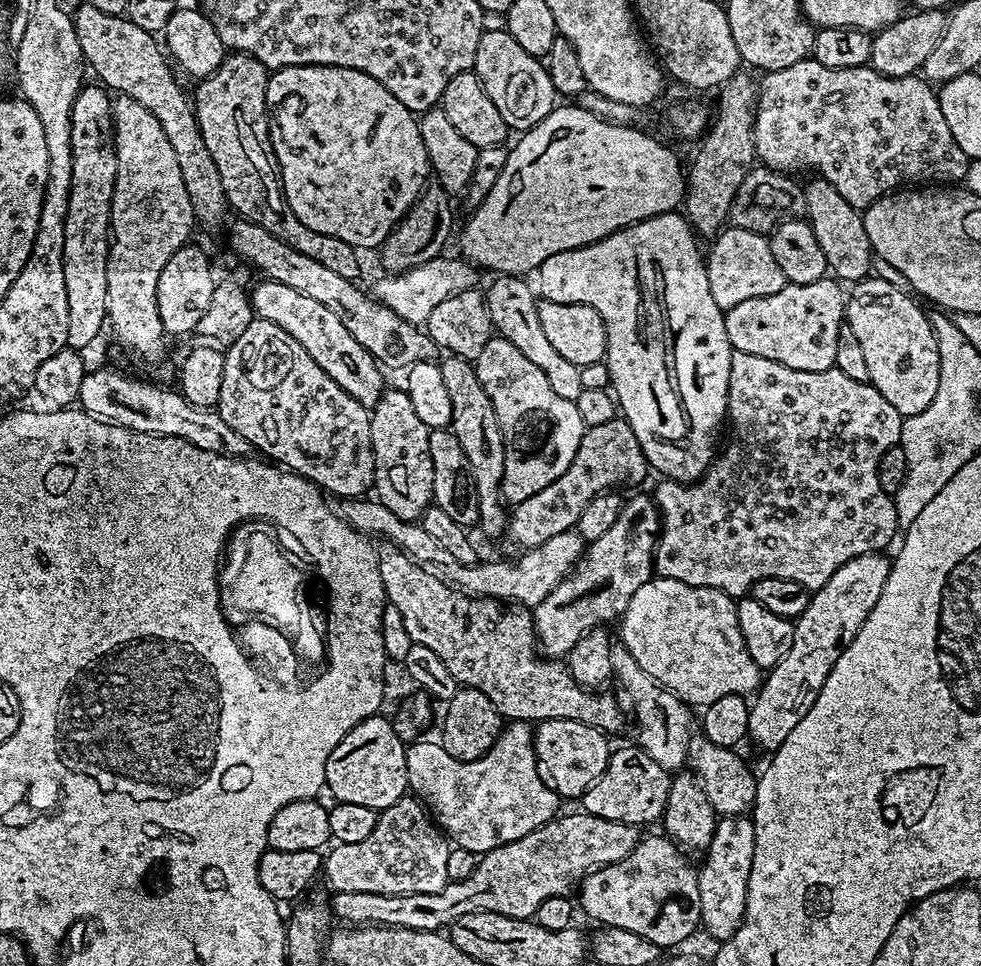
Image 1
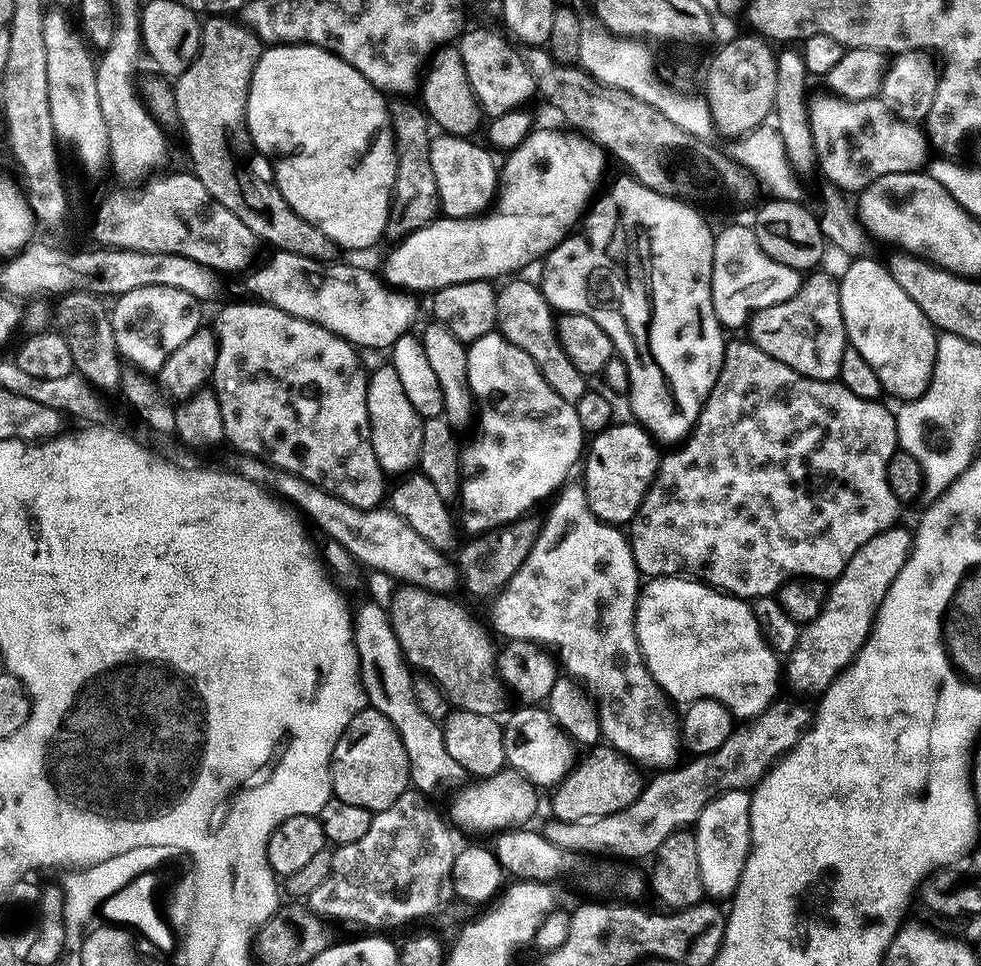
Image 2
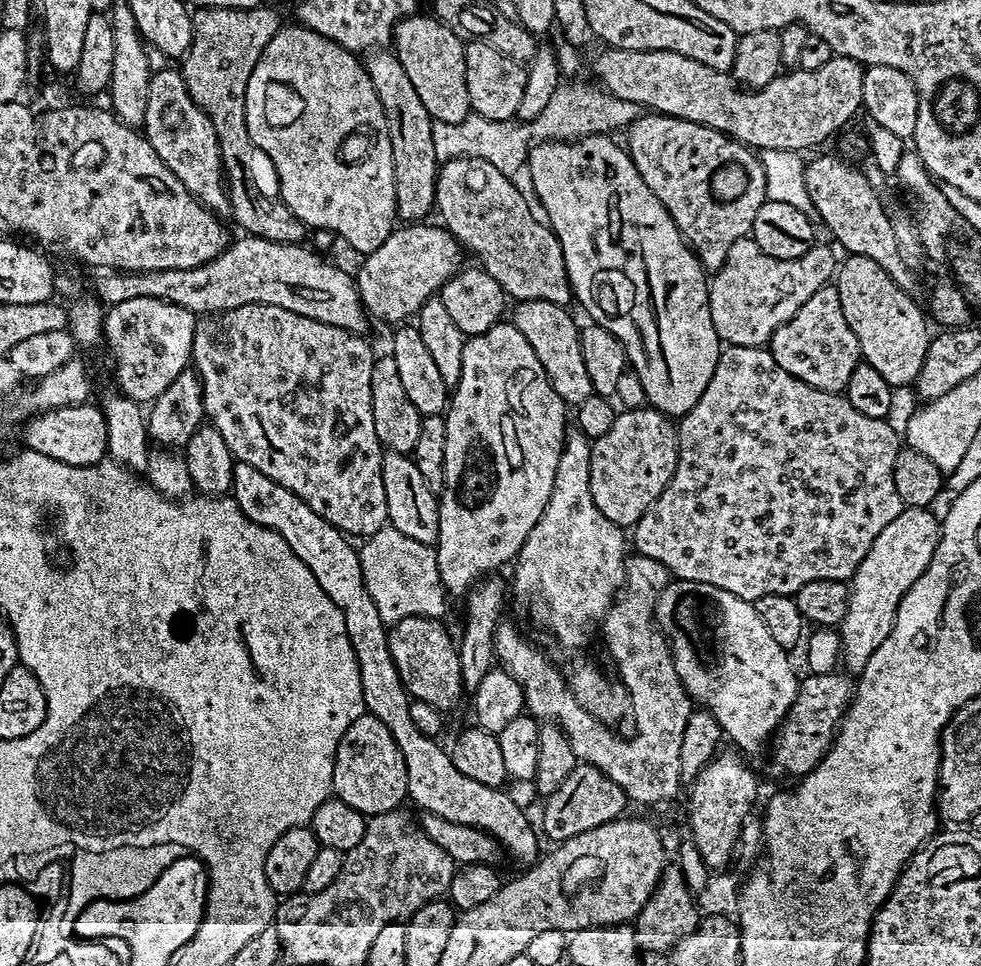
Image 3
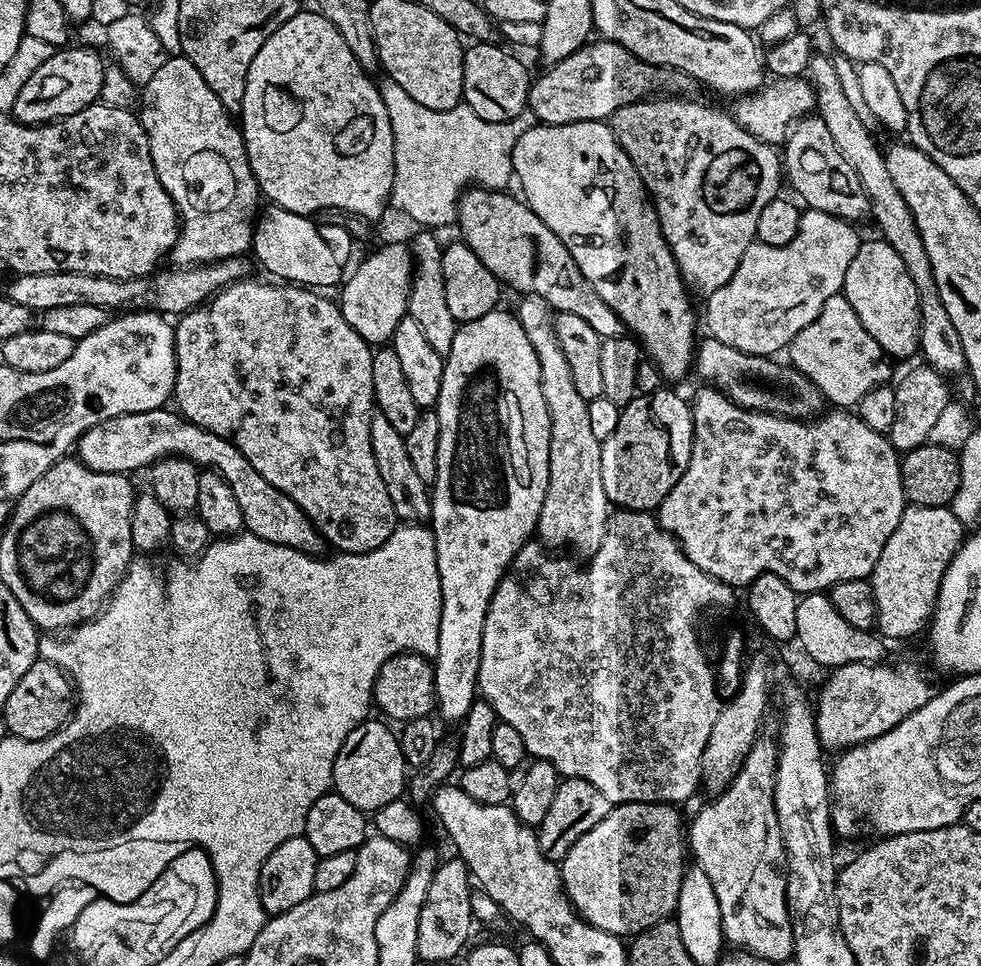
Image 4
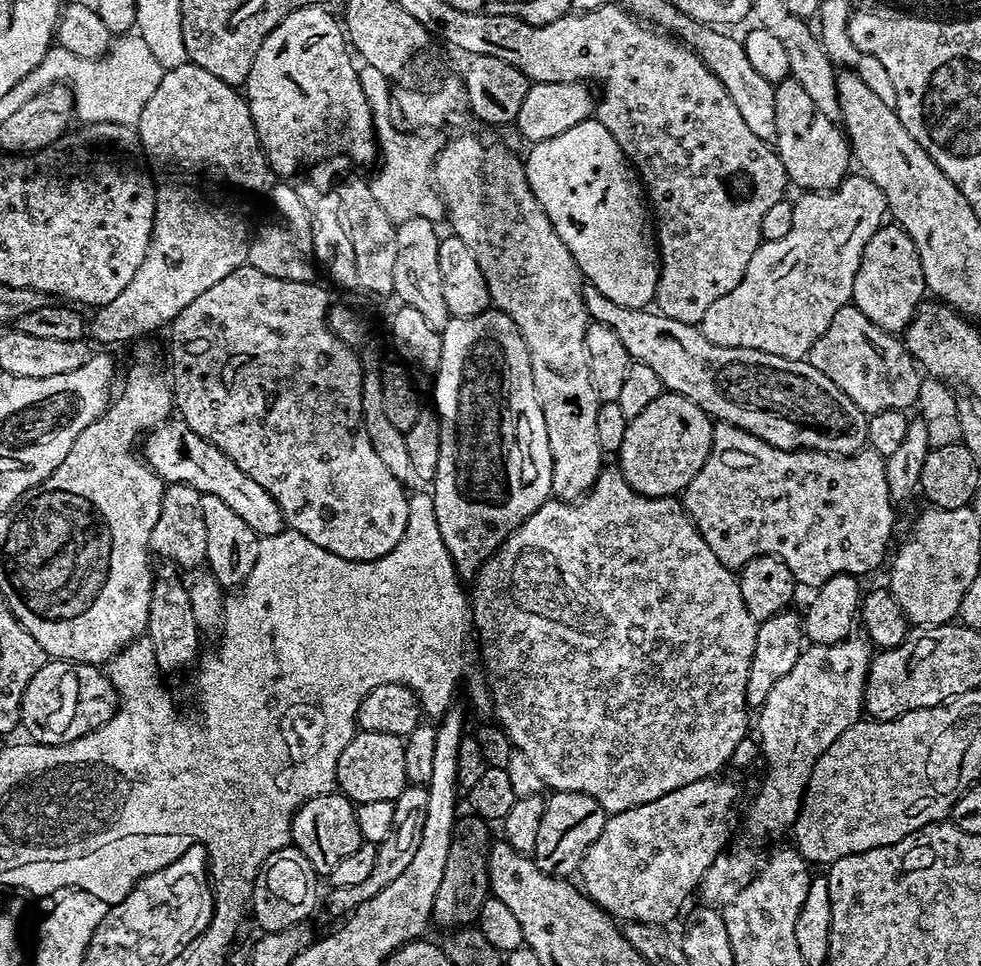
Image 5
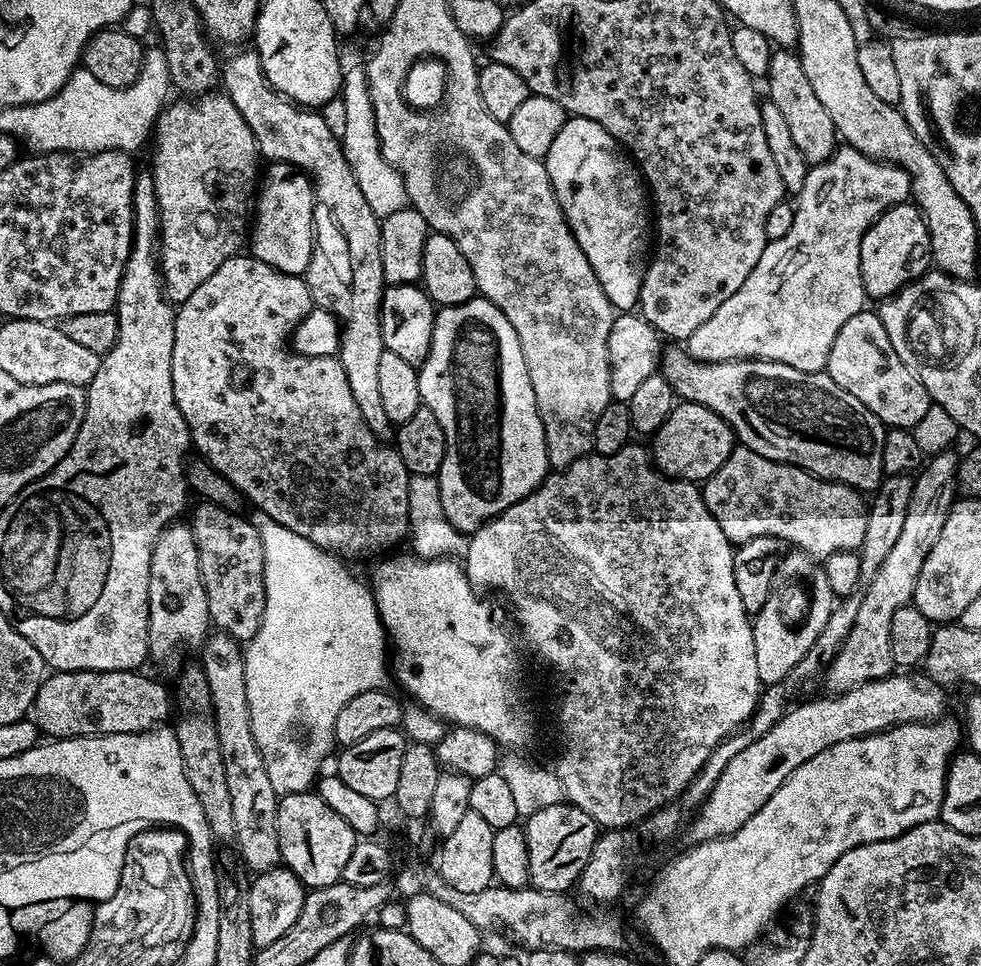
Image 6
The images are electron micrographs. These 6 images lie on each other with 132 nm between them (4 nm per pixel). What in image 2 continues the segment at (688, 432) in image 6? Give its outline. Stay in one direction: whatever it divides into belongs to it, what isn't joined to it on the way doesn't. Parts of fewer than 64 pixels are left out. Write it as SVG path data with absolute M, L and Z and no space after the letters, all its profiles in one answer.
M635 422L613 423L604 432L595 433L591 437L583 461L582 487L588 495L588 509L599 520L613 526L624 526L636 516L662 459L661 453L656 453L655 446L657 447L649 432Z

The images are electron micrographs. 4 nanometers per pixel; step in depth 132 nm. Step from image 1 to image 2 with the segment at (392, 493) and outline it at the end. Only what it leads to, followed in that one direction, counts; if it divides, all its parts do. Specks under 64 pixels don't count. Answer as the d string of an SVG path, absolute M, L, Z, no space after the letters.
M384 362L368 376L366 390L366 410L368 411L368 441L374 446L374 458L378 458L378 466L386 474L402 472L408 474L420 463L422 450L422 430L425 417L414 410L402 381L398 378L398 370L390 362Z

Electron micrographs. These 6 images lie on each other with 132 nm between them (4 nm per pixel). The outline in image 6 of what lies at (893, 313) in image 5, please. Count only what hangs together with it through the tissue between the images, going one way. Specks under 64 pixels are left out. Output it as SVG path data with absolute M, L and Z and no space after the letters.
M905 202L888 208L864 231L860 269L865 297L872 299L873 296L876 302L883 302L896 295L910 281L923 276L931 264L930 234L915 203Z

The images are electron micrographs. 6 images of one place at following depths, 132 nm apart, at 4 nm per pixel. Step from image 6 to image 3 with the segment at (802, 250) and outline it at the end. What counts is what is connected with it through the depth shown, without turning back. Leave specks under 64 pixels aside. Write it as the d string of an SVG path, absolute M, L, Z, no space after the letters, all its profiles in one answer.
M751 238L734 242L708 286L708 309L714 330L724 344L755 348L767 345L774 330L792 318L810 294L829 283L837 268L837 257L832 257L828 248L814 246L799 260L779 260L770 258Z

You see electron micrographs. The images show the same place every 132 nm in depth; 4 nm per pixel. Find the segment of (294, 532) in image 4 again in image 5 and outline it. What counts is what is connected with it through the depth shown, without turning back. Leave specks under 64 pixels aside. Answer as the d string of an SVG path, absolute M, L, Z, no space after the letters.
M169 418L147 433L142 442L142 455L166 484L188 484L194 486L201 495L210 493L222 498L226 506L254 530L257 537L273 536L285 529L284 515L273 496L248 474L242 473L224 451L190 430L184 420Z

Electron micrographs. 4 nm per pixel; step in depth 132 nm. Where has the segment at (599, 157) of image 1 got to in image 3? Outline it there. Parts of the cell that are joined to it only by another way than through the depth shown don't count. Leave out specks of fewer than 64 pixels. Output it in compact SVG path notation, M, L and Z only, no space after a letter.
M412 222L400 226L404 228L393 229L378 249L367 253L363 259L356 281L360 300L371 317L393 324L405 321L402 320L405 316L415 317L425 301L439 293L443 284L461 267L461 249L454 246L447 227L435 228L428 223Z

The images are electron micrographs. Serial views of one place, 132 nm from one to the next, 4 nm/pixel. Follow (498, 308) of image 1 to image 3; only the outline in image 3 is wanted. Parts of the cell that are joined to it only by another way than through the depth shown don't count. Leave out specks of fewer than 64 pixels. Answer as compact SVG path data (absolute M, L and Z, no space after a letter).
M522 300L515 307L512 316L510 312L510 322L520 331L522 338L526 338L526 342L530 342L530 350L534 350L534 354L538 354L538 362L542 362L542 370L546 374L554 394L558 394L558 398L562 398L565 405L568 406L581 404L584 399L594 395L590 374L586 374L586 366L582 362L578 324L575 319L572 321L571 314L567 312L569 309L563 304L555 304L549 300Z

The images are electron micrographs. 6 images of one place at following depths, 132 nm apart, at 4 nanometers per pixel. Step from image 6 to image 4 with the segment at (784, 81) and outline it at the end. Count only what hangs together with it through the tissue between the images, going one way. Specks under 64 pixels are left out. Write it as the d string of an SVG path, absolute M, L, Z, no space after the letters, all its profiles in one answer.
M805 118L789 131L788 139L782 145L782 172L787 183L788 180L792 183L793 190L797 192L795 195L808 208L840 216L849 222L860 222L863 216L871 213L870 198L858 174L854 174L850 162L846 162L838 146L834 146L834 138L830 138L826 122L818 118Z

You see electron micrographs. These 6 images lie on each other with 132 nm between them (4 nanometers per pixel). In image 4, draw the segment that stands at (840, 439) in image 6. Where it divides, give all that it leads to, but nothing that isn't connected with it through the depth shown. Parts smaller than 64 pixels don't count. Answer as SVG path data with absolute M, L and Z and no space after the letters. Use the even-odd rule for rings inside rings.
M479 186L469 187L460 194L455 223L460 224L460 232L464 235L461 236L463 243L468 244L470 250L478 254L478 258L482 258L482 266L486 266L486 270L490 270L490 274L494 274L501 285L508 287L509 284L519 294L537 296L544 300L553 313L565 312L583 318L602 338L625 335L622 318L618 318L618 314L614 314L614 310L610 310L610 306L606 306L602 298L598 298L598 290L594 290L594 286L586 282L582 270L578 270L578 262L574 262L570 250L566 250L558 234L554 234L554 230L550 230L550 226L546 226L546 222L542 222L542 218L538 218L538 214L534 214L534 210L523 199L516 197L515 200L508 194L504 190ZM711 338L701 339L694 353L694 372L711 387L725 392L733 402L751 412L769 412L775 416L788 416L791 420L815 418L825 411L824 395L797 370L787 363L775 364L767 356L746 354L726 342Z

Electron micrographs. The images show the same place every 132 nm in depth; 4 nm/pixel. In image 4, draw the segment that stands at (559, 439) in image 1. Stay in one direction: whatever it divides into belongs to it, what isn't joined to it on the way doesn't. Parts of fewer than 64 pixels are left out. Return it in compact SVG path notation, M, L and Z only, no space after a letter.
M497 310L490 314L482 314L482 318L471 320L457 327L454 334L454 346L450 346L450 354L444 357L442 390L434 411L438 414L440 433L438 434L438 474L436 483L430 488L432 497L430 527L436 539L436 557L438 558L438 574L442 590L442 614L438 622L438 650L434 657L436 712L441 721L456 720L455 722L460 722L470 710L470 706L478 699L478 666L482 662L482 630L486 622L486 614L490 610L492 595L498 582L504 577L504 569L520 553L520 547L533 539L536 523L542 510L542 502L546 498L548 489L548 459L550 458L552 423L548 413L548 403L546 398L542 398L540 363L534 354L534 346L530 346L530 338L526 338L526 330L522 330L520 321L511 311Z

